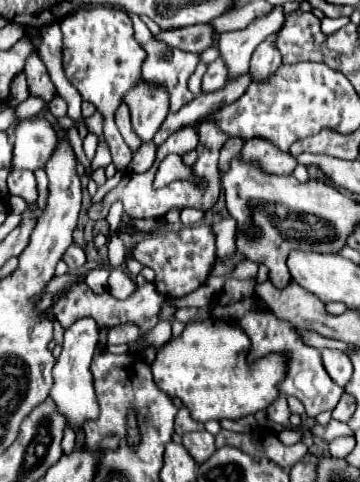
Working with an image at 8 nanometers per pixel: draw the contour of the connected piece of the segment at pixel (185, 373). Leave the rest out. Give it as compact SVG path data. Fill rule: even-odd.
M206 320L206 322L192 322L186 324L184 332L178 338L172 338L170 344L164 344L156 350L156 358L152 360L152 376L156 386L170 398L178 398L196 422L206 420L238 420L258 410L266 410L278 396L278 382L286 376L286 358L282 354L268 354L252 364L246 362L250 348L248 336L234 324L224 324L220 320Z

